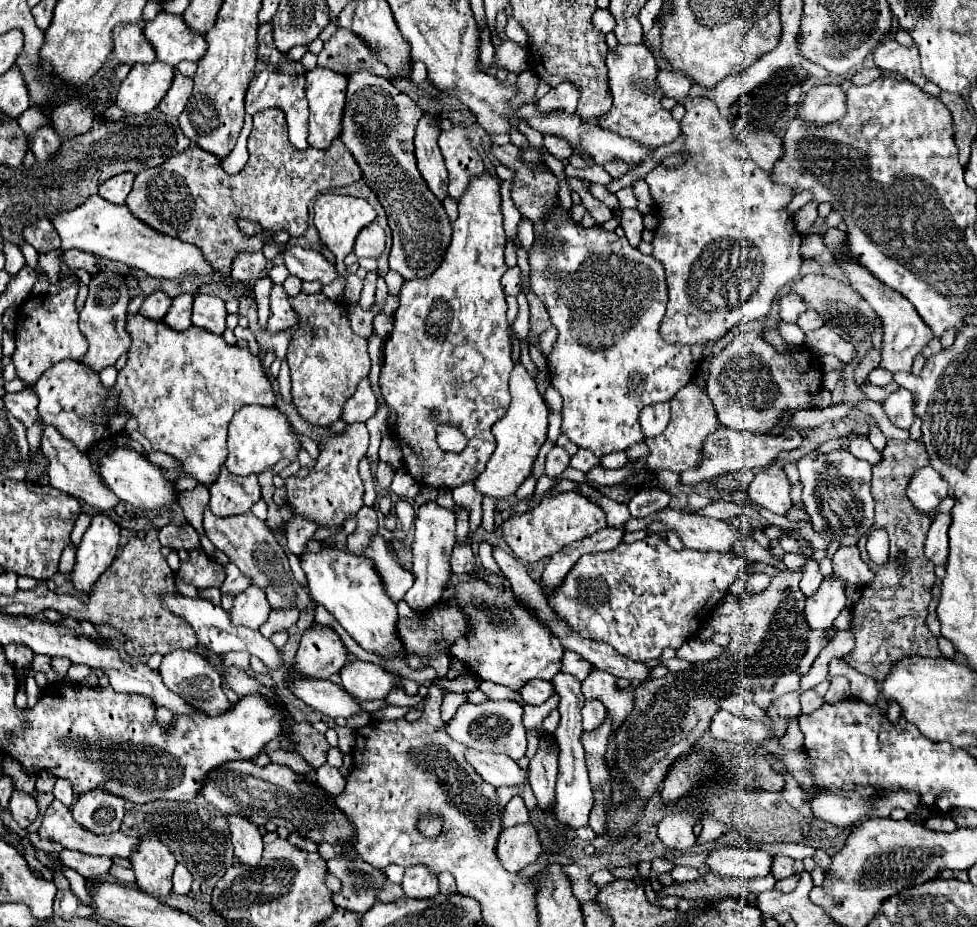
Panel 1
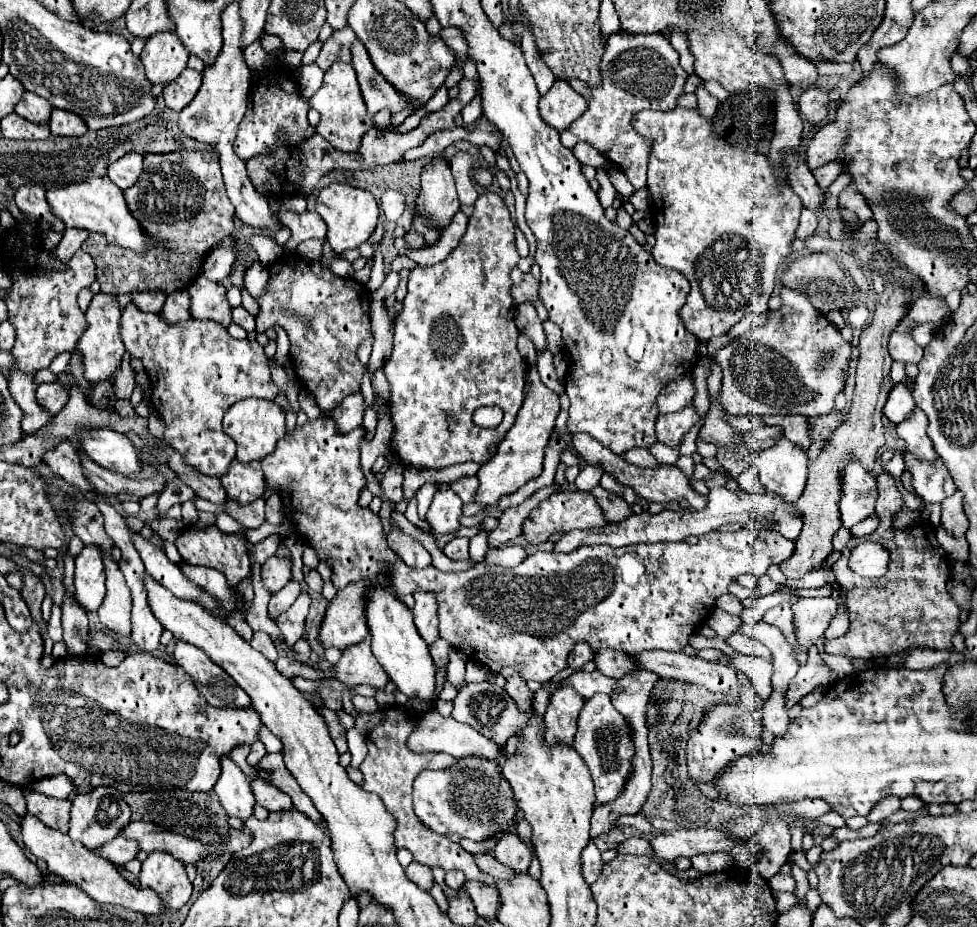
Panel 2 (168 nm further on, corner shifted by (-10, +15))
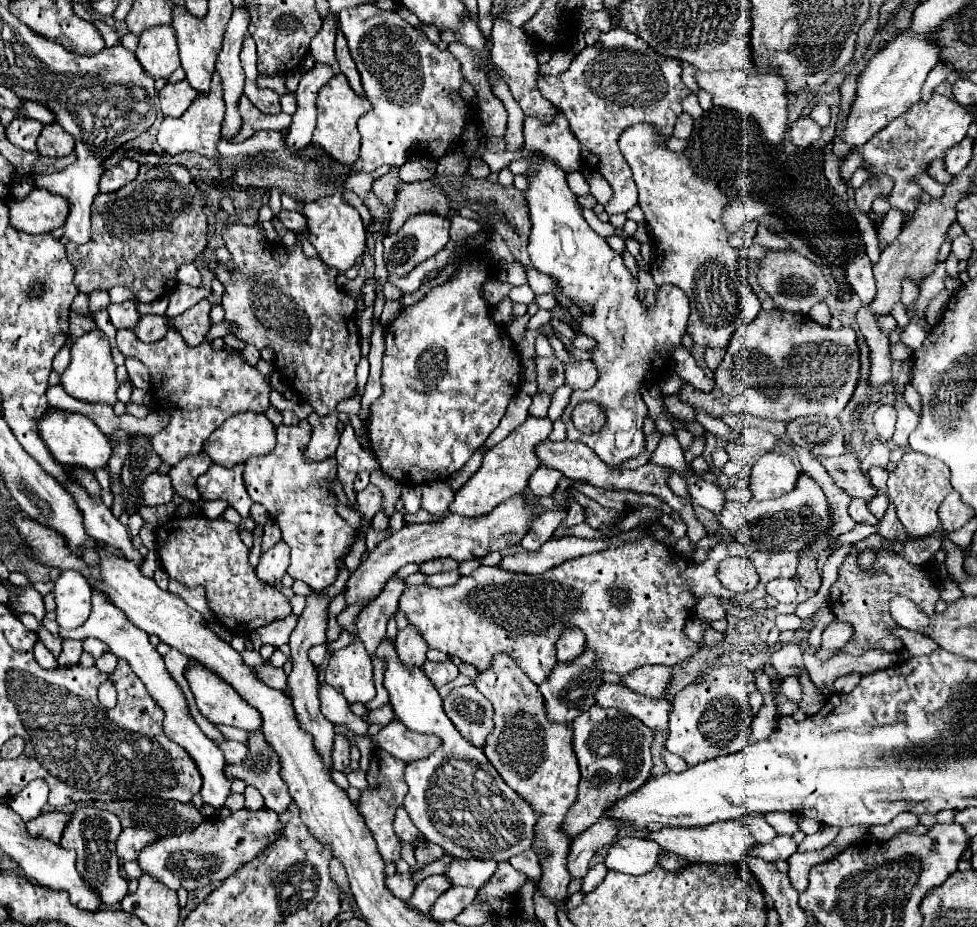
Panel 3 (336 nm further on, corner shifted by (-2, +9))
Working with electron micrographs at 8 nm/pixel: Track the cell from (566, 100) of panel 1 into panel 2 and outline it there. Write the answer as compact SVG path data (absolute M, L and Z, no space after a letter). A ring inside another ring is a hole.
M555 81L553 87L539 99L539 113L547 125L557 131L567 129L583 111L587 101L567 81Z

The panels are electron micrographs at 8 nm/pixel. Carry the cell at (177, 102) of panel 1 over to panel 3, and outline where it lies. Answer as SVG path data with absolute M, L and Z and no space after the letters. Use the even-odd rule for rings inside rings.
M187 81L167 83L159 91L161 111L163 115L169 115L169 117L181 117L187 111L187 107L195 101L195 97L197 97L197 91L193 91Z

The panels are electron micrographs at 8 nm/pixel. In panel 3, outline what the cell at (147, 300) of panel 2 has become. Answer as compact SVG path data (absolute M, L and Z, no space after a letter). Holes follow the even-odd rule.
M125 301L121 305L109 305L107 311L115 329L133 329L139 321L139 313L133 301Z

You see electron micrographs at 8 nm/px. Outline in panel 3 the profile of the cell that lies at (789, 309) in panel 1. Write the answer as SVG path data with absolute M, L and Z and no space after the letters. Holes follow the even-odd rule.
M773 309L771 313L761 311L753 323L747 323L733 333L727 353L714 373L715 387L711 393L701 393L691 385L685 385L679 397L689 405L707 411L711 417L721 417L729 413L751 413L753 417L783 423L807 415L837 417L855 393L855 387L859 383L859 367L859 345L857 335L851 327L841 327L839 331L835 331L831 327L821 327L807 315Z

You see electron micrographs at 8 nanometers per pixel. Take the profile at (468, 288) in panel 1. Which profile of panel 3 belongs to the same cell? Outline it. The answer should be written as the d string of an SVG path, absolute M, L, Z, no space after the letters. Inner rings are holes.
M471 255L467 259L461 261L461 269L453 273L453 279L447 281L445 285L433 287L423 301L401 309L401 313L395 317L395 321L389 325L389 333L385 335L385 355L383 355L383 373L381 373L381 385L383 385L383 395L379 399L373 401L371 405L371 415L369 415L369 425L367 425L367 435L369 435L369 443L371 443L371 451L375 455L375 459L379 461L379 467L385 475L397 479L401 485L421 485L425 481L437 481L437 479L447 479L449 475L457 473L467 461L469 457L475 453L475 449L479 449L487 437L491 435L491 431L499 425L501 417L505 415L505 409L511 401L511 397L519 391L521 385L521 357L515 351L513 341L509 339L509 335L501 335L499 327L495 325L495 321L491 319L491 307L489 303L481 297L481 285L493 277L493 267L489 267L489 263L485 259L481 259L481 255Z

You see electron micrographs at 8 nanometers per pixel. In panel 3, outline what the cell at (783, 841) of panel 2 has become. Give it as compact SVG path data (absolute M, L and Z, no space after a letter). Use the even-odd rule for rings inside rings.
M743 815L739 821L743 821L749 827L751 835L757 843L769 843L777 835L775 829L761 815Z

